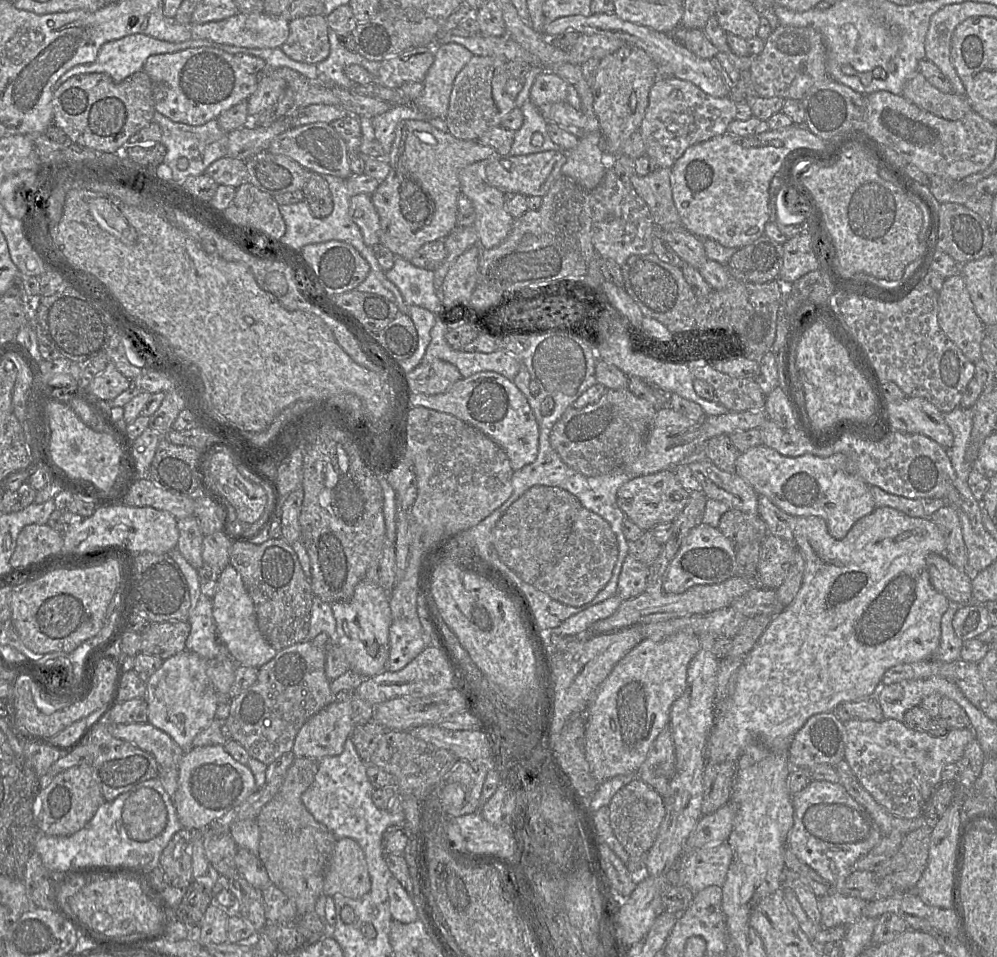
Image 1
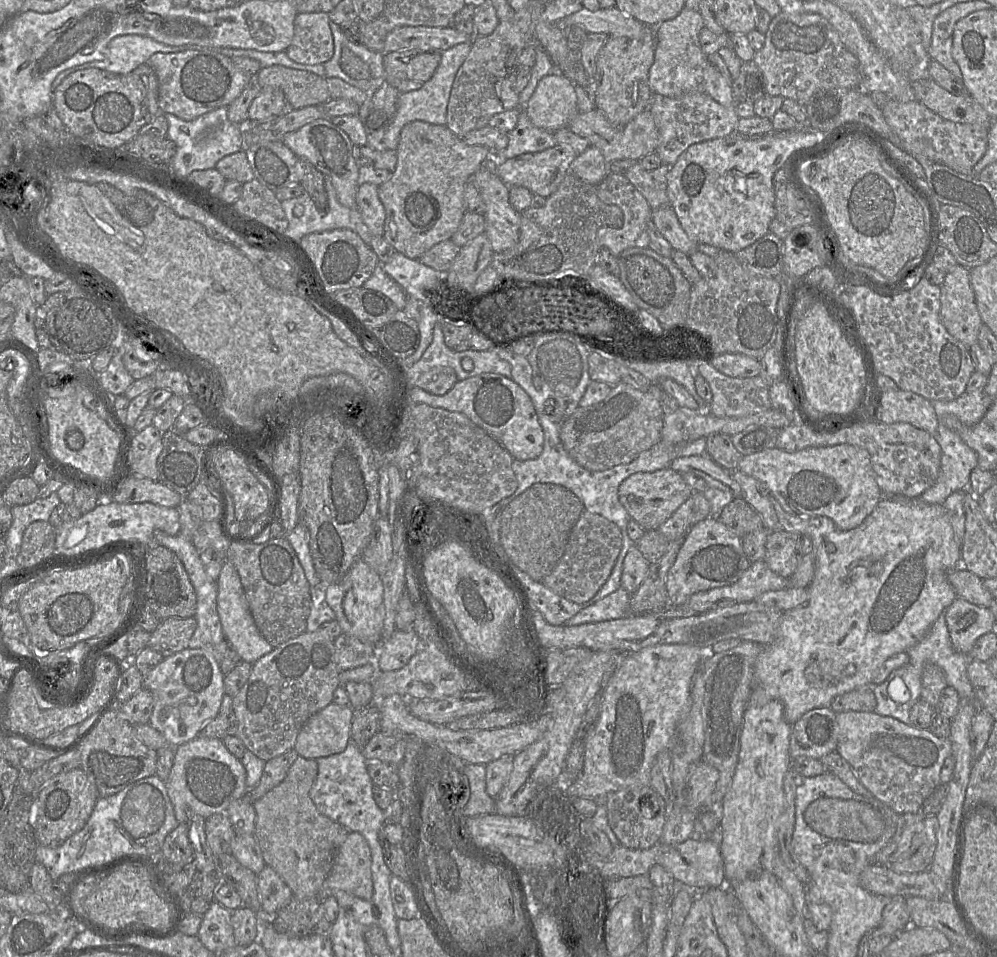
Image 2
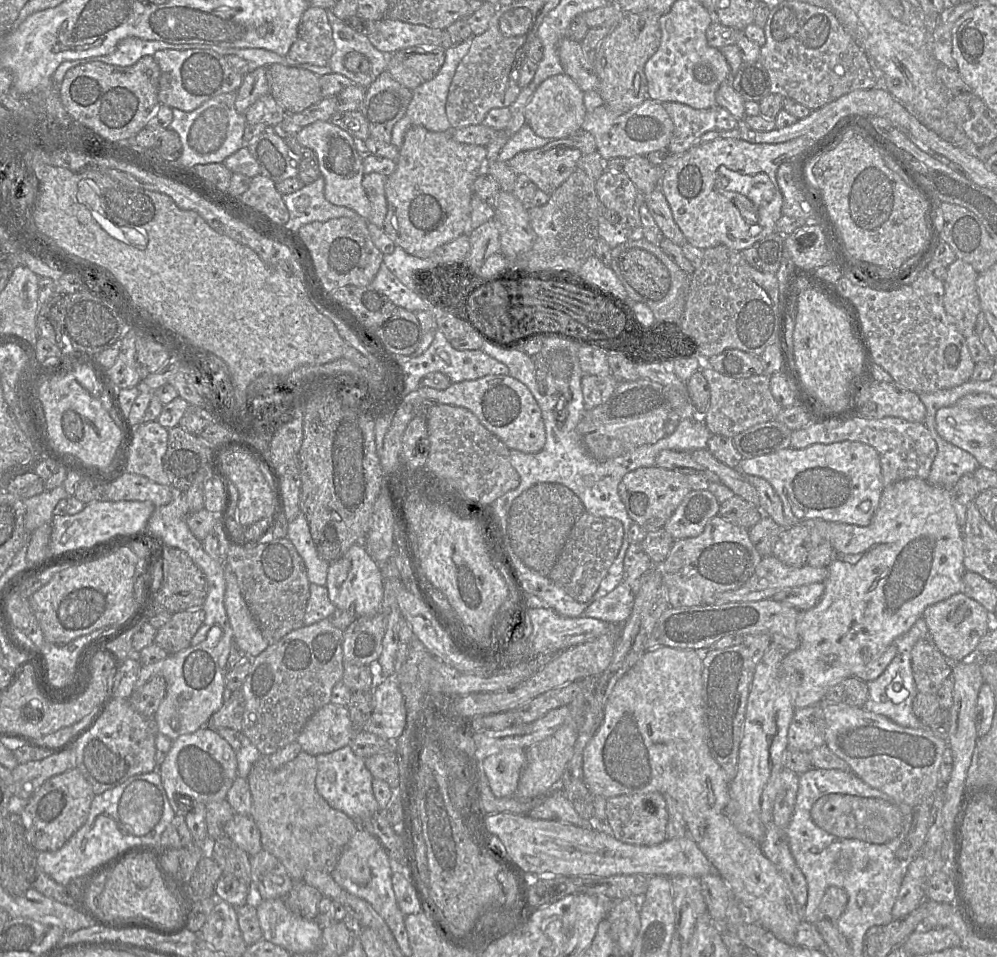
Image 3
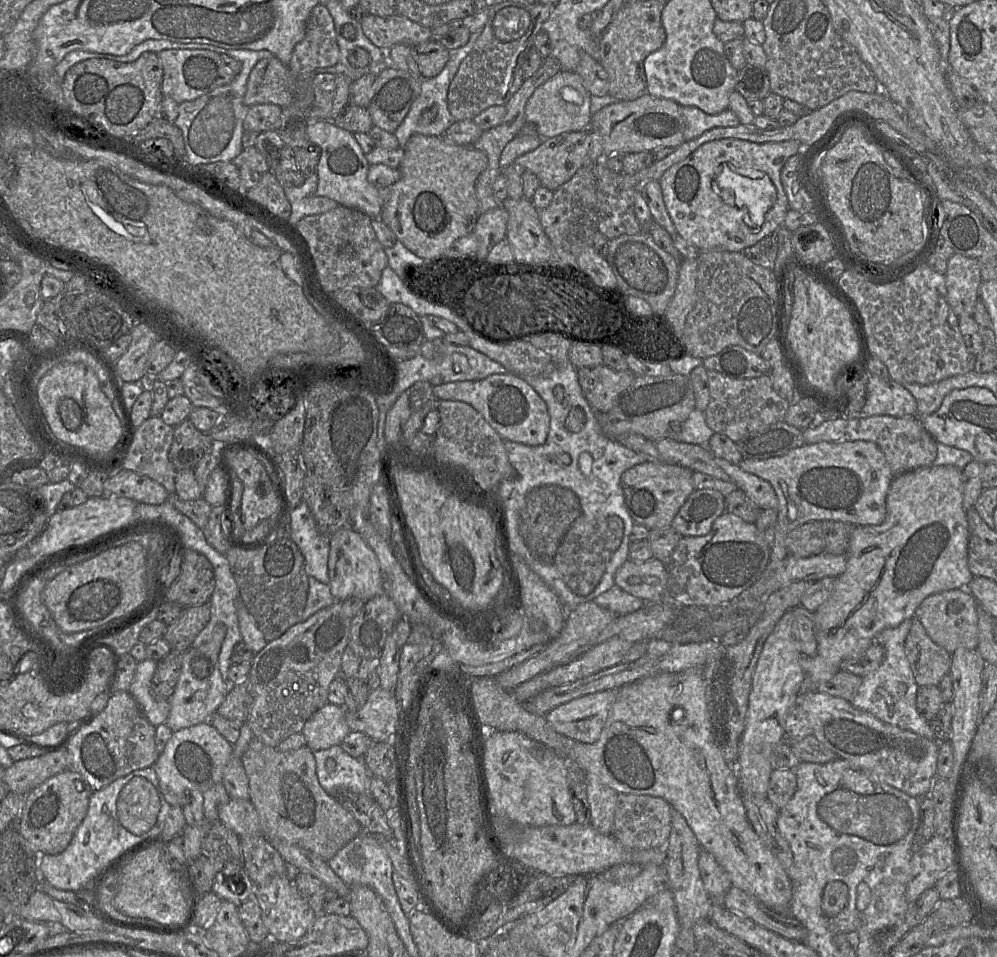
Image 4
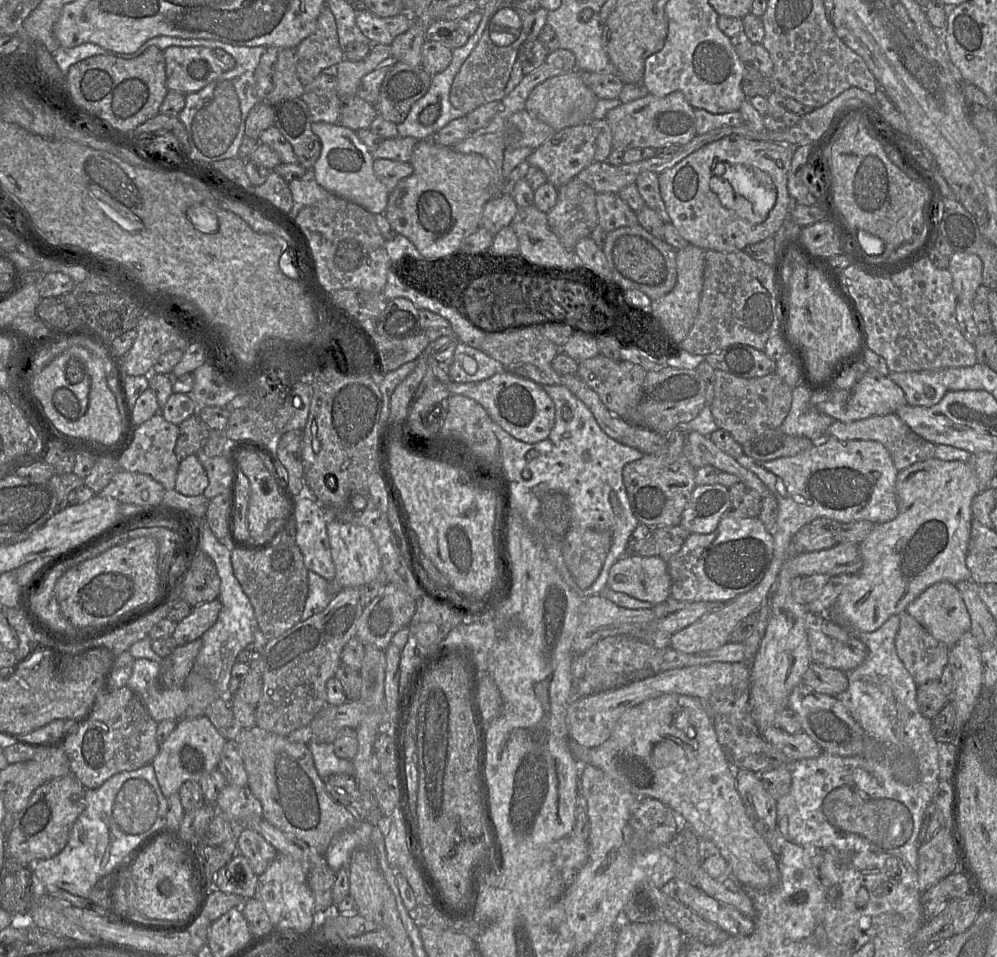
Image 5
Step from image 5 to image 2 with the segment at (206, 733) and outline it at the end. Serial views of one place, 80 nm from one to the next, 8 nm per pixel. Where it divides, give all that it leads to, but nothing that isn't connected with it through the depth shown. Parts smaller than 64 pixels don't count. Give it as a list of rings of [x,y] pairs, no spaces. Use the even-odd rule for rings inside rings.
[[[197,736],[193,740],[175,747],[173,767],[165,784],[178,823],[189,824],[194,816],[208,819],[214,814],[226,812],[234,800],[242,798],[247,791],[246,769],[241,760],[229,752],[223,740]]]

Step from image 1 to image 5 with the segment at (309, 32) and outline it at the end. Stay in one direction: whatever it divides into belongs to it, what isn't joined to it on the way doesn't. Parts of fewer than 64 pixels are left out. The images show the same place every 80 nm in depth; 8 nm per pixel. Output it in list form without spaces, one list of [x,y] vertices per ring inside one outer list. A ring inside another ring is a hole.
[[[324,5],[315,31],[296,47],[296,72],[303,86],[312,82],[323,69],[344,59],[337,35],[335,18]]]

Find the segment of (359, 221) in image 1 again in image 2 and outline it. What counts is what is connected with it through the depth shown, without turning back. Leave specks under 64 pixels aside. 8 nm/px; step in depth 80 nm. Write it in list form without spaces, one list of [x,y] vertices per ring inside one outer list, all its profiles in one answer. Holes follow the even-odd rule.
[[[372,183],[360,185],[356,193],[356,204],[372,236],[383,236],[386,213],[378,196],[378,186]]]

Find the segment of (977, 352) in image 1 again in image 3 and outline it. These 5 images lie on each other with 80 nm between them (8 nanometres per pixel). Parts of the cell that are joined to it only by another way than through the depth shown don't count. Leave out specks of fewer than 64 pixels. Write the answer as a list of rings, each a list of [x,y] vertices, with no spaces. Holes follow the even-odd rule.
[[[957,258],[947,267],[944,279],[944,309],[965,338],[975,332],[977,316],[981,312],[977,277],[978,273],[970,264]]]

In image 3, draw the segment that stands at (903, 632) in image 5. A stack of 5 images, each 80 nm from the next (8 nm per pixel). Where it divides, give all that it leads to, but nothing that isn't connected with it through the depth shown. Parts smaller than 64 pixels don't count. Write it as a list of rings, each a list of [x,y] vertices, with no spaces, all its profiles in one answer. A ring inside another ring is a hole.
[[[929,638],[916,642],[911,651],[911,665],[918,692],[937,695],[943,681],[951,676],[951,662]]]

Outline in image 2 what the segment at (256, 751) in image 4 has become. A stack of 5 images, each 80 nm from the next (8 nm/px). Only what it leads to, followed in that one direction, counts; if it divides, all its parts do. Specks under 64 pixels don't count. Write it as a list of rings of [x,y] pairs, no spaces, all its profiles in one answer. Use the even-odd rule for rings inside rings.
[[[299,756],[285,779],[253,803],[256,812],[255,837],[266,865],[274,869],[296,898],[319,897],[334,857],[350,831],[321,814],[309,793],[318,773],[315,759]]]

